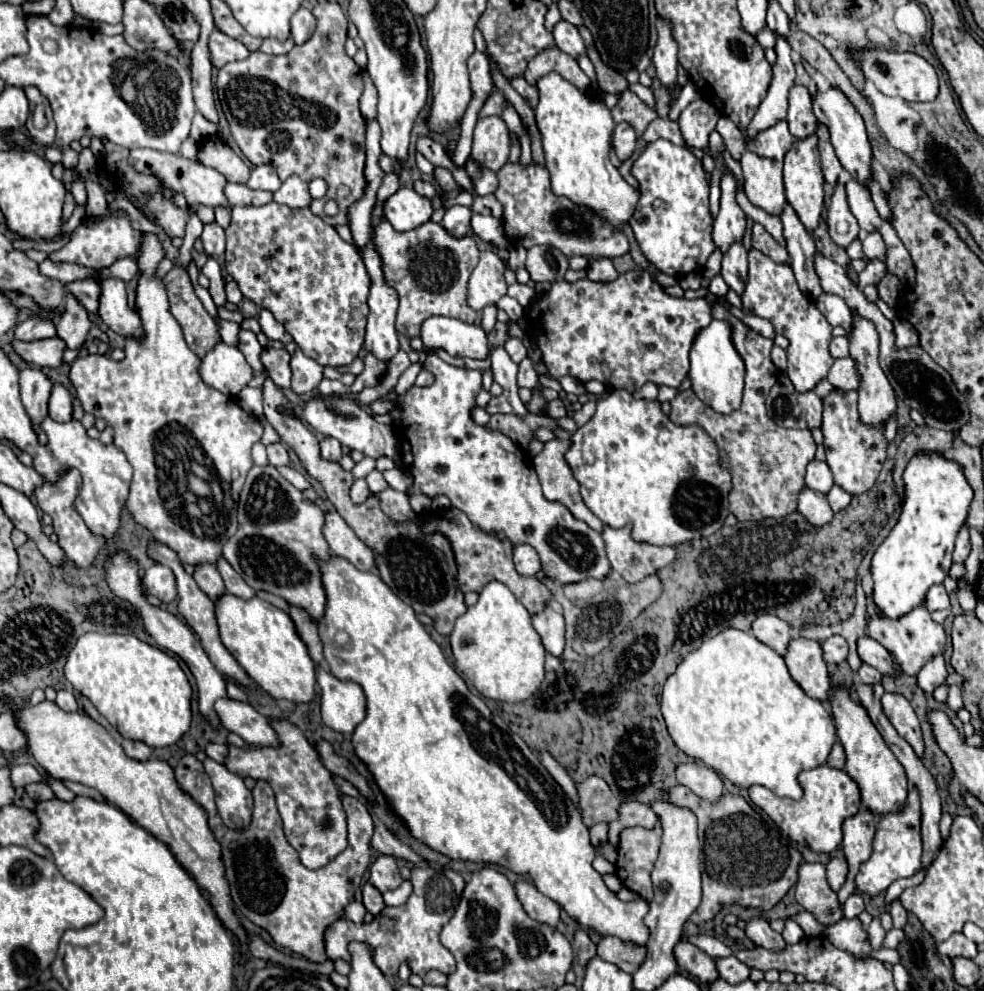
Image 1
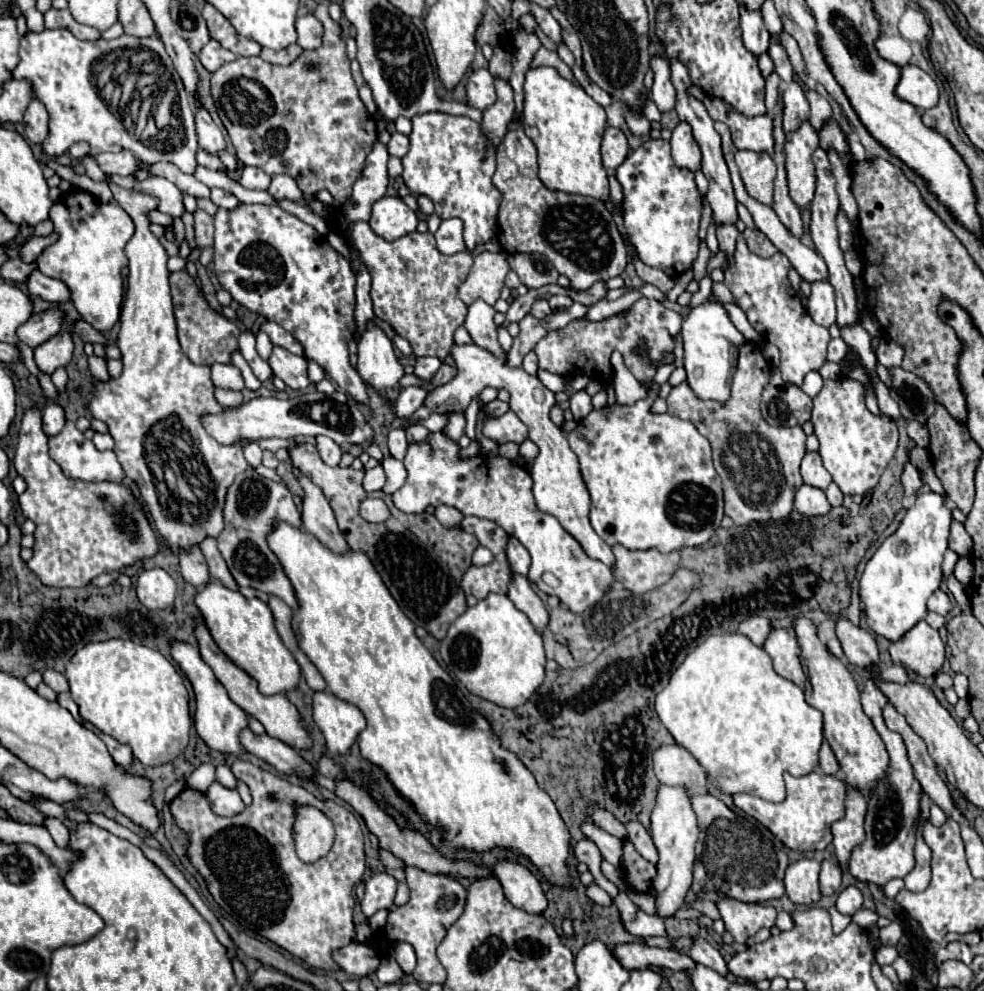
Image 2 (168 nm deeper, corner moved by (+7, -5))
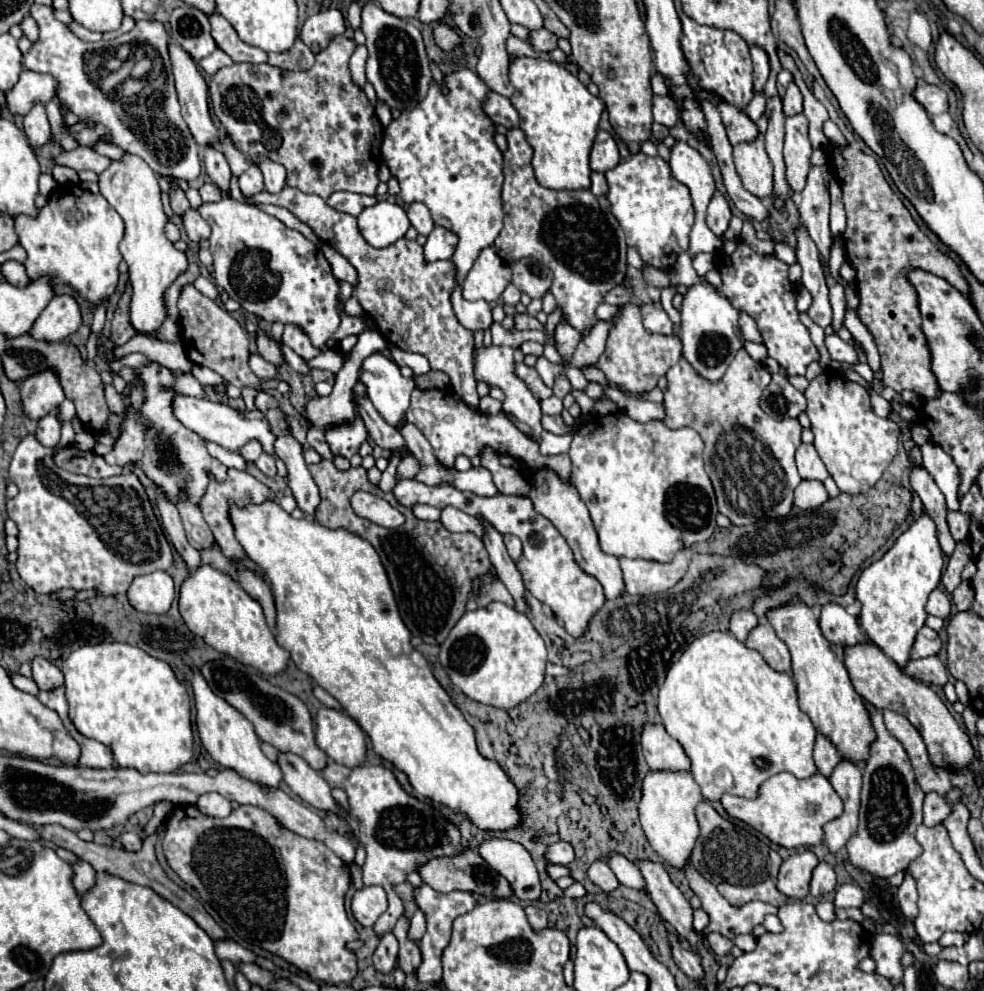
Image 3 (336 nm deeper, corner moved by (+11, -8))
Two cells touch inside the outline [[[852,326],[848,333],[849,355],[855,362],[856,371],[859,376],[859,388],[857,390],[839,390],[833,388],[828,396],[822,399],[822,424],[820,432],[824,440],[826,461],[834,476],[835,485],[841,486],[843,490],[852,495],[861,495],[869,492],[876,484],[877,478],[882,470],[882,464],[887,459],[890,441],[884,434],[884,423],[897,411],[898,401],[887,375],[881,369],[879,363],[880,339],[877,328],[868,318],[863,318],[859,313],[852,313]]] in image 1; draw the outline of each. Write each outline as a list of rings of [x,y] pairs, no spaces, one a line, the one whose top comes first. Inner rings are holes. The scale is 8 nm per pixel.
[[[852,313],[852,326],[848,333],[849,355],[855,362],[856,371],[859,376],[858,393],[858,412],[860,418],[866,425],[878,427],[892,417],[897,411],[898,401],[887,375],[881,369],[879,363],[880,339],[877,328],[868,318],[863,318],[859,313]]]
[[[833,388],[828,396],[822,399],[822,424],[820,432],[824,440],[826,461],[834,476],[835,485],[852,495],[869,492],[876,484],[882,470],[882,464],[887,459],[890,441],[884,434],[884,425],[875,427],[866,425],[858,412],[858,393],[856,390],[839,390]]]

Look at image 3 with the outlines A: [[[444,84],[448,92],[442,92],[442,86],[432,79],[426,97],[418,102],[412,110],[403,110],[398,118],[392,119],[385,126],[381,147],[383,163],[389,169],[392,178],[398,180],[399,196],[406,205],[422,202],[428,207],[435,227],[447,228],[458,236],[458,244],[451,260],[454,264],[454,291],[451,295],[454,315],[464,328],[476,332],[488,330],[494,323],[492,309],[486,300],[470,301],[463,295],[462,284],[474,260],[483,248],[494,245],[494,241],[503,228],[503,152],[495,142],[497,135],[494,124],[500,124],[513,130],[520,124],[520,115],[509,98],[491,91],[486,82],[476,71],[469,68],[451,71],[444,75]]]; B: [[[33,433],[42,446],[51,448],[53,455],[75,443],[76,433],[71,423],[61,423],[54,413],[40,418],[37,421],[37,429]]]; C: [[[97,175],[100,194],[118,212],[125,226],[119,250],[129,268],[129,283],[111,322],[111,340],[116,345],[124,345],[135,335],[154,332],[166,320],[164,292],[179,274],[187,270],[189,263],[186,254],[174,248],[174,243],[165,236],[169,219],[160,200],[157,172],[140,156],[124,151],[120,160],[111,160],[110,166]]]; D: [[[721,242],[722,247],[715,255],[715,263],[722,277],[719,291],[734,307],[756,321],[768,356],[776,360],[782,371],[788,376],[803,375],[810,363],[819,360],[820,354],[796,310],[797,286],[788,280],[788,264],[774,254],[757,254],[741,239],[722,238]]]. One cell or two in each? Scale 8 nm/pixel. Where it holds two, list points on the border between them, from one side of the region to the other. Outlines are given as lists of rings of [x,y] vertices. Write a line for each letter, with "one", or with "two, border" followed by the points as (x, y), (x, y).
A: two, border (491, 91), (484, 100), (483, 109), (495, 122)
B: two, border (61, 423), (60, 437), (52, 450)
C: two, border (130, 283), (132, 293), (129, 304), (129, 318), (131, 325), (139, 333)
D: one

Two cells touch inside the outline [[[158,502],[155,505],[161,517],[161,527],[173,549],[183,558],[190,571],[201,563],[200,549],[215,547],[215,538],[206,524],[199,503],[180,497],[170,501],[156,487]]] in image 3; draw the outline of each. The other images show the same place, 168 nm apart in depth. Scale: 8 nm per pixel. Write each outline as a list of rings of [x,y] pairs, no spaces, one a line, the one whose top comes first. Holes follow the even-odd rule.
[[[156,487],[156,491],[158,493],[158,502],[155,506],[159,510],[161,527],[163,527],[163,531],[165,531],[165,535],[167,535],[173,549],[177,551],[186,562],[188,569],[192,571],[200,566],[200,552],[188,542],[175,501],[170,501],[161,491],[161,487]]]
[[[180,497],[175,501],[181,516],[188,542],[198,551],[202,548],[215,547],[215,538],[206,524],[199,508],[199,503]]]

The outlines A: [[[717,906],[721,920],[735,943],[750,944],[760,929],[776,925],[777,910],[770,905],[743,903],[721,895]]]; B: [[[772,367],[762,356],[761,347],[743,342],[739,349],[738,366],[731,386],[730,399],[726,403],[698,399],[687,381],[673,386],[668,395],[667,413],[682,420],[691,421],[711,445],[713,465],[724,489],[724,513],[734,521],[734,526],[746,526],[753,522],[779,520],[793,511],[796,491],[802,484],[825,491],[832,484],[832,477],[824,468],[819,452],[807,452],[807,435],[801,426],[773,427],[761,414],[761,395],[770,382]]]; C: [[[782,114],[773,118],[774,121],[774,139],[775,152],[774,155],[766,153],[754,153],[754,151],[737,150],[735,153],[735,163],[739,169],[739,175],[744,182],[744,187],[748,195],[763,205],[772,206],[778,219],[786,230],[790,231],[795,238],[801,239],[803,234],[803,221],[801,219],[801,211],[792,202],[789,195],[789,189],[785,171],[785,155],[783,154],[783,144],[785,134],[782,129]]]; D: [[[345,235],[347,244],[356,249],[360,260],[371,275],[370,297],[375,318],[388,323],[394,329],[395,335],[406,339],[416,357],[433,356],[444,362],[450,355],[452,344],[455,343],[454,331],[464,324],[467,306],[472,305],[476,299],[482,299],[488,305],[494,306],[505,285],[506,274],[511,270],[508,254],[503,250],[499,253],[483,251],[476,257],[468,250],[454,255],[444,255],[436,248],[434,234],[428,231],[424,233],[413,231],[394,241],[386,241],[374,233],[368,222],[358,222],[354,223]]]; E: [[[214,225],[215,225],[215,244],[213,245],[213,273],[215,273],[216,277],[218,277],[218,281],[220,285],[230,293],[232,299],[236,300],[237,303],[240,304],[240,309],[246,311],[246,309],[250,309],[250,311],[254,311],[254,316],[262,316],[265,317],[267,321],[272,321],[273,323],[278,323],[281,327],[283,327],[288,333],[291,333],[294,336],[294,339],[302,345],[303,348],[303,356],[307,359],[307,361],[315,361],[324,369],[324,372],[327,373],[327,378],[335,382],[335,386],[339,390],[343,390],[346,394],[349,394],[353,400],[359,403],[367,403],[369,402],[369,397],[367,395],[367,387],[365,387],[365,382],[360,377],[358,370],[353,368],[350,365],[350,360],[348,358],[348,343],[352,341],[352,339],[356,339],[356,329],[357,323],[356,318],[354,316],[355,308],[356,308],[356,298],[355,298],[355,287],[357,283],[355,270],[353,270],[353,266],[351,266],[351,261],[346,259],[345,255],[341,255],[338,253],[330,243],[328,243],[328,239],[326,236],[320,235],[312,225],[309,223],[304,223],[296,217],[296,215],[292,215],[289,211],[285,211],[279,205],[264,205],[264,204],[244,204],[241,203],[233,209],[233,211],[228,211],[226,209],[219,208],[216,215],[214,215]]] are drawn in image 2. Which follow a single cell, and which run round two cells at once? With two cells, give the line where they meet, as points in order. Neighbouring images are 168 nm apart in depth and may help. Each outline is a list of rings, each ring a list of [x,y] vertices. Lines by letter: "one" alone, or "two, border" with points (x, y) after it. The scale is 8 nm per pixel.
A: one
B: two, border (806, 451), (800, 461), (799, 468), (803, 483)
C: two, border (773, 156), (776, 174), (771, 205)
D: two, border (473, 257), (472, 264), (465, 278), (457, 288), (457, 296), (467, 305)
E: one

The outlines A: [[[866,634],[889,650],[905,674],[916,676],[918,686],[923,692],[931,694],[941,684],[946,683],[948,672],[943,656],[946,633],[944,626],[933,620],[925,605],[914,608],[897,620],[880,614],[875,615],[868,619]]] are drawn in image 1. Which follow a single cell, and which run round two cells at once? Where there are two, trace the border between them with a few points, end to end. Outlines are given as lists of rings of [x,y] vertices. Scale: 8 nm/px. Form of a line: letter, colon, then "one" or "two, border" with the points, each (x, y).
A: two, border (942, 655), (935, 655), (916, 676)

